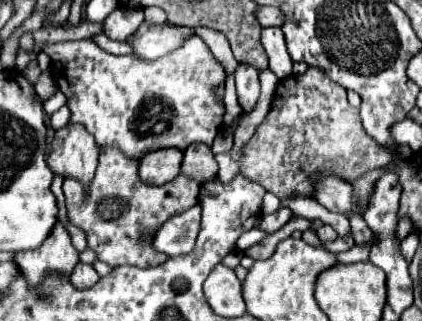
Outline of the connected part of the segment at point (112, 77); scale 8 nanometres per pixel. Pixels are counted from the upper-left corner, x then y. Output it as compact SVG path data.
M191 36L189 42L183 44L177 52L171 52L169 56L153 62L113 56L101 50L91 38L49 44L43 48L43 52L51 58L51 74L67 98L67 106L71 110L69 124L81 124L95 138L99 148L119 148L125 152L125 156L139 160L147 152L169 146L181 152L185 152L185 148L193 142L211 146L213 138L223 128L225 104L217 98L215 88L225 84L227 74L223 64L215 60L209 46L199 36Z

